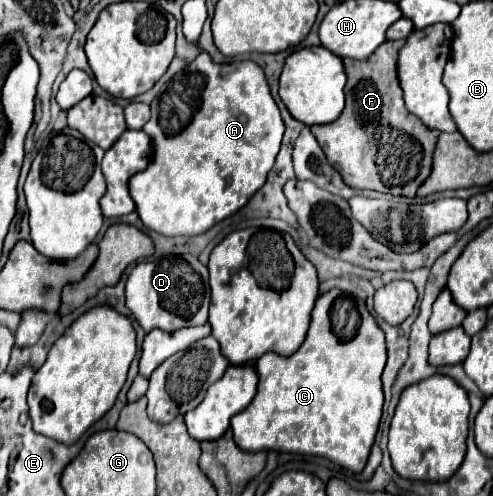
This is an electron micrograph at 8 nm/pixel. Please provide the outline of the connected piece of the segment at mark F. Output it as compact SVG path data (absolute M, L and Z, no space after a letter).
M385 41L373 51L371 59L345 59L345 109L333 123L313 125L311 133L347 185L415 197L419 185L431 173L439 131L425 127L405 109L403 91L397 79L397 55L403 45L405 41Z

